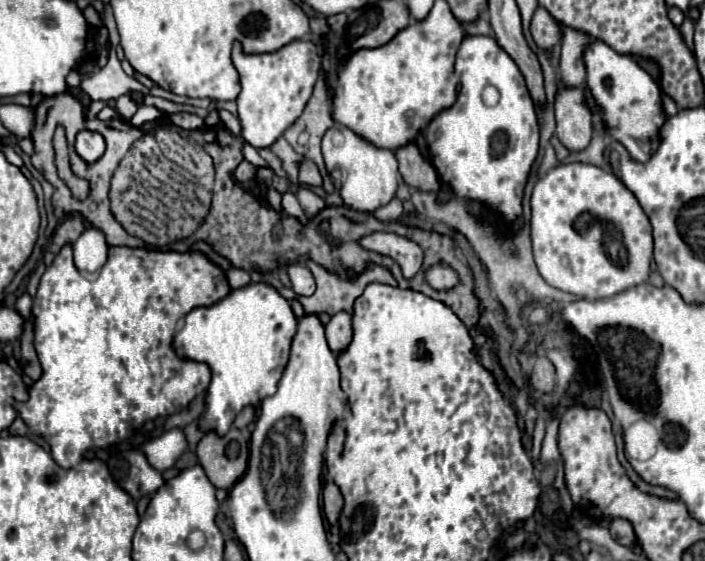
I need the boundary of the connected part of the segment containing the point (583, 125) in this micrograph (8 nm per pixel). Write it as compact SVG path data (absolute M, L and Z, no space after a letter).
M561 89L555 101L557 137L569 151L583 151L593 135L591 111L583 103L581 89Z

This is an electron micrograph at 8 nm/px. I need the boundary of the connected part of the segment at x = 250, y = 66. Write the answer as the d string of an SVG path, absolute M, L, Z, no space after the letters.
M293 41L277 53L245 55L235 45L233 65L241 83L241 93L237 97L241 137L255 149L267 149L293 125L309 101L321 67L317 49L313 49L313 41Z

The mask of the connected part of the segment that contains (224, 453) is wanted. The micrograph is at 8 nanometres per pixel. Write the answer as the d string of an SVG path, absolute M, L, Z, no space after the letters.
M207 433L197 445L197 459L199 459L201 467L205 469L209 481L217 489L233 487L247 469L249 455L245 453L243 445L237 445L235 455L233 455L233 451L229 453L233 437L235 435L219 437L215 433Z

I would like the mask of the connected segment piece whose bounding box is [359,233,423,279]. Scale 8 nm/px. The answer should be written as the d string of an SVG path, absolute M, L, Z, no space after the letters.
M369 233L359 239L359 245L369 251L387 253L389 257L393 257L401 265L403 275L407 279L411 279L421 269L423 251L417 243L413 243L407 237L395 233Z

